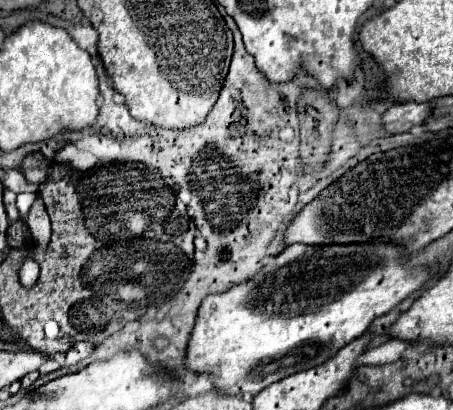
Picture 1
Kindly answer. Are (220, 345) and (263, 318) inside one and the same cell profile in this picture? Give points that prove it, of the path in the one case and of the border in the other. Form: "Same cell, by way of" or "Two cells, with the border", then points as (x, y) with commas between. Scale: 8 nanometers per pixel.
Same cell, by way of (220, 342)

